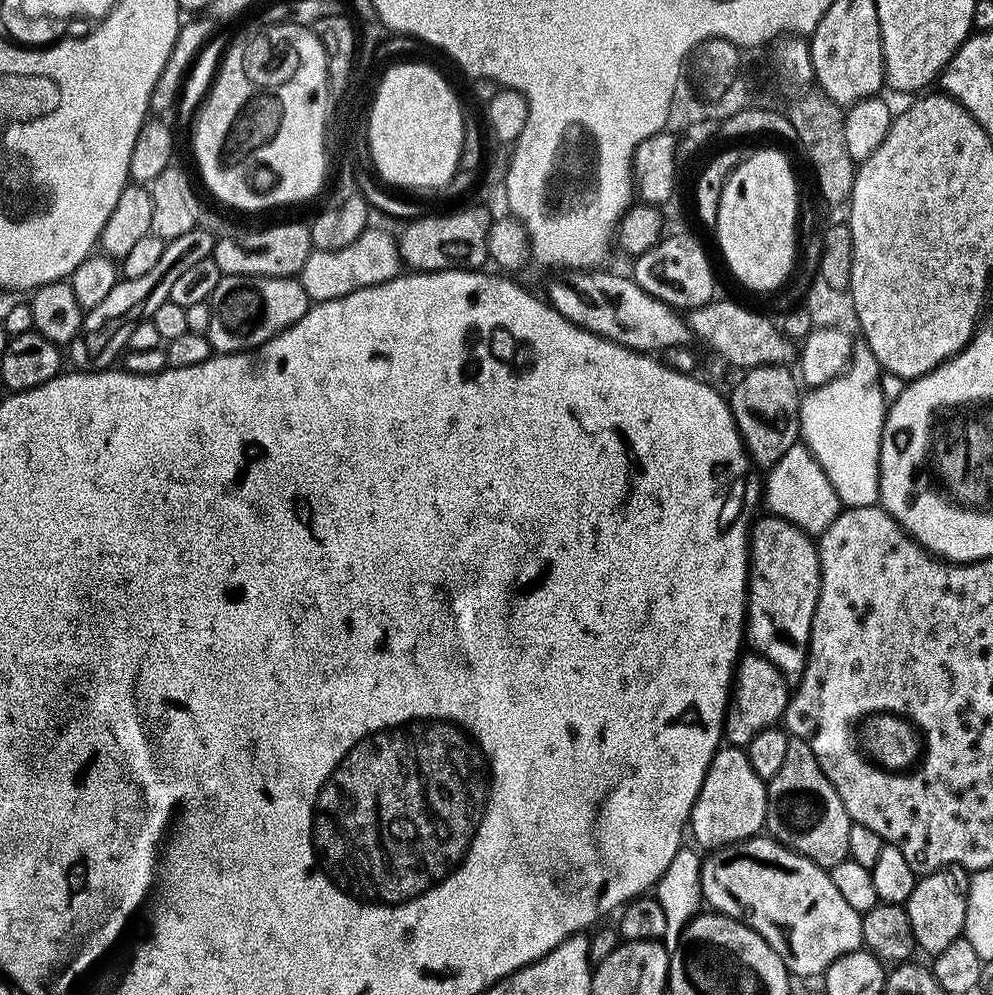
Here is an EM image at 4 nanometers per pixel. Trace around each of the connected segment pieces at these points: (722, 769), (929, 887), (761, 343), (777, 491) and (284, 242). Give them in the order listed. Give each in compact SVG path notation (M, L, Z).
M721 746L717 748L702 790L692 807L690 836L707 850L725 848L727 844L737 844L749 840L751 836L761 835L768 819L768 785L750 766L747 751L740 746Z
M948 864L933 872L921 875L916 881L906 905L910 928L914 930L917 949L922 953L935 954L946 950L950 942L961 939L966 922L968 905L968 882L970 873L967 868Z
M713 298L709 304L691 309L687 313L688 328L693 337L704 344L709 344L728 364L739 370L757 368L767 364L791 365L798 356L797 341L785 336L783 331L768 316L760 312L751 312L732 300Z
M797 442L774 462L772 468L767 469L768 476L762 480L762 500L768 503L767 511L774 516L781 516L789 520L794 526L801 528L813 538L819 538L832 525L834 518L842 511L842 505L830 478L826 478L826 470L814 458L812 451L803 442Z
M307 223L276 224L273 228L260 228L257 232L236 232L233 236L221 235L213 248L211 259L216 261L218 270L225 276L287 276L299 277L306 258L314 251L312 234Z

